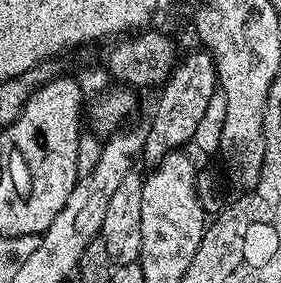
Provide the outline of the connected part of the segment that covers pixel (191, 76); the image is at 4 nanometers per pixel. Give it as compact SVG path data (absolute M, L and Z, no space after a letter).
M201 52L190 53L186 58L183 56L174 66L170 78L161 86L162 94L159 95L158 102L154 105L154 118L151 119L150 125L148 124L146 129L146 142L140 154L141 160L147 161L147 166L159 165L167 155L181 150L193 142L196 123L200 123L204 119L204 111L208 111L208 103L212 103L212 95L219 92L218 69L214 66L214 59L209 52Z

